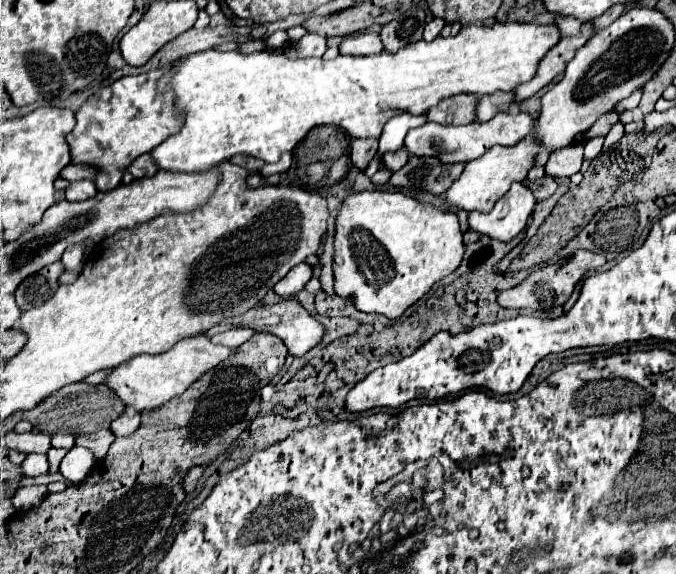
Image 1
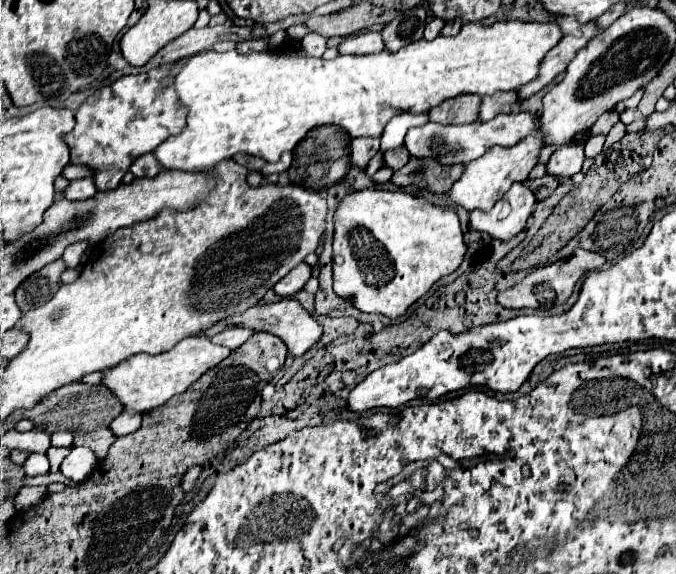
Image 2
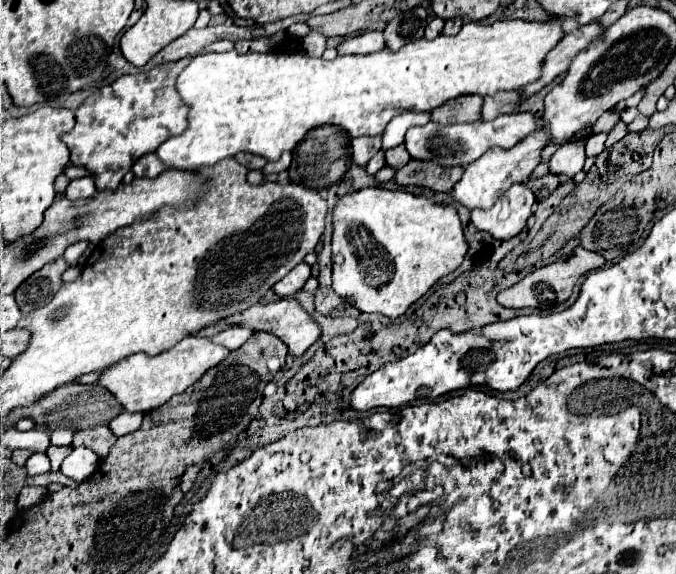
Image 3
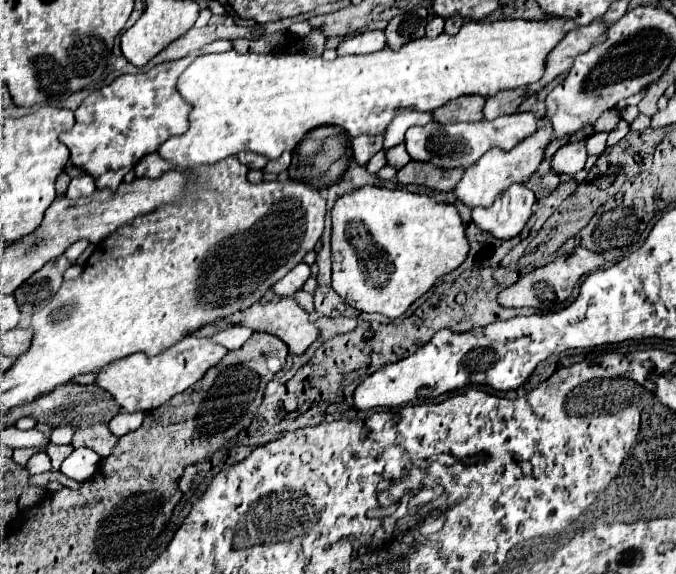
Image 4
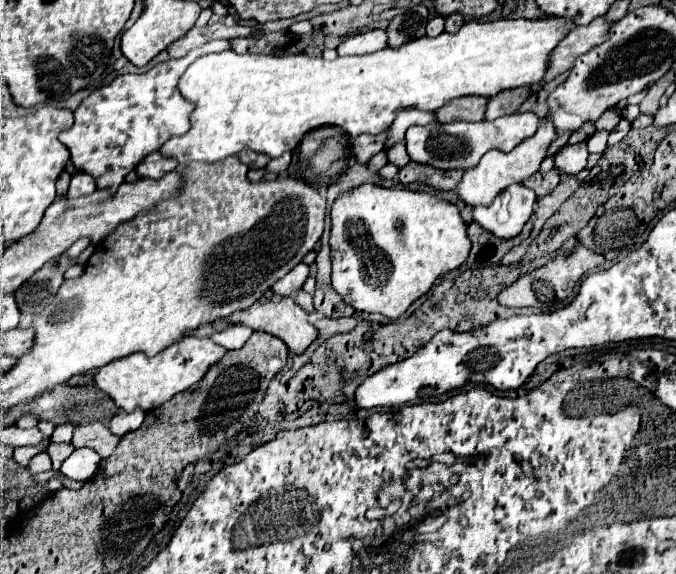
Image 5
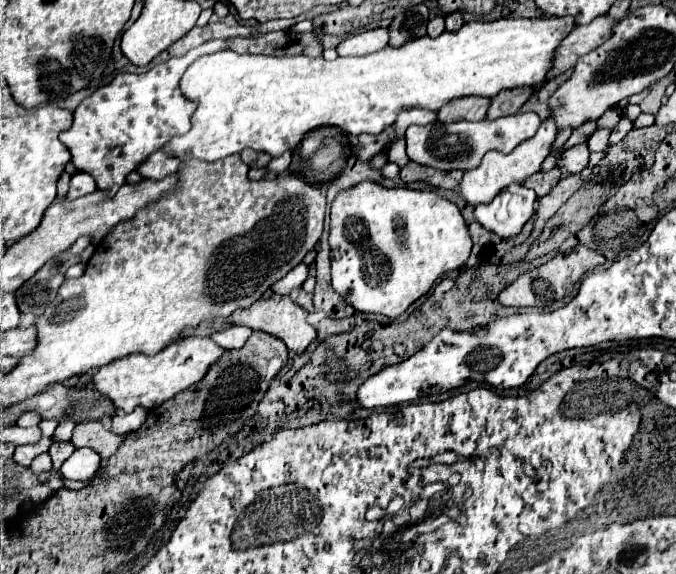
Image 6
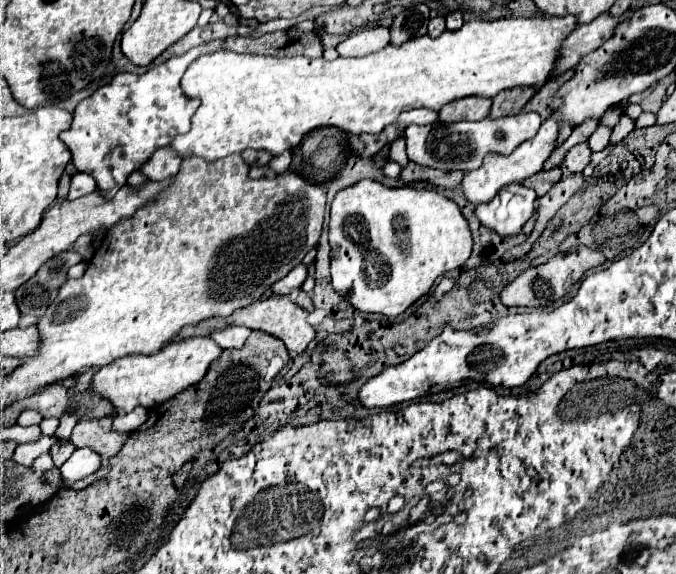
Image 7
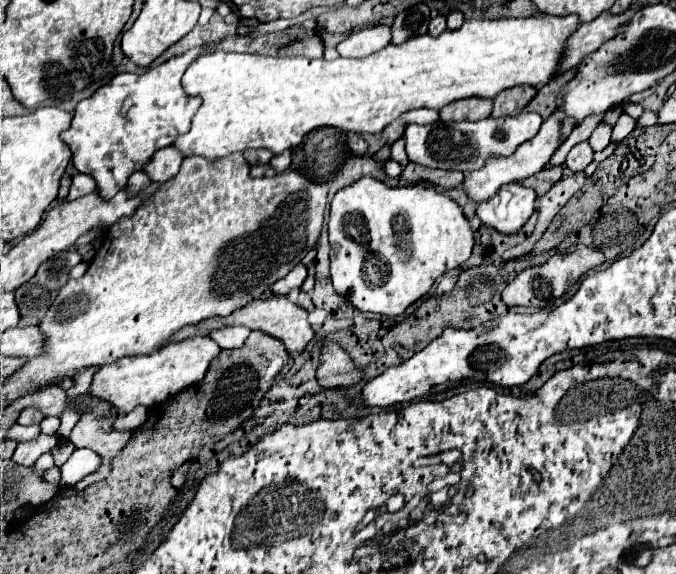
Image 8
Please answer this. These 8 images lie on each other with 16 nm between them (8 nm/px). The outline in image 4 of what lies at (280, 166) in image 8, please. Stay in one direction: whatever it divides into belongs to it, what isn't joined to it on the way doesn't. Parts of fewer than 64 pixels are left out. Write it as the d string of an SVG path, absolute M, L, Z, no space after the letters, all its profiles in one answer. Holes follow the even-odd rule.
M284 152L278 160L268 162L268 164L266 164L266 168L264 168L264 172L274 172L274 174L280 174L280 172L284 172L284 170L290 166L290 160L292 160L290 152Z

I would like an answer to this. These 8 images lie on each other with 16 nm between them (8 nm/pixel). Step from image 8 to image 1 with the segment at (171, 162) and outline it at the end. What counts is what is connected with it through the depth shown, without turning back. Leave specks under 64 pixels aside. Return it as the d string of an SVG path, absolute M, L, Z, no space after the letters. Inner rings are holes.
M142 154L140 158L136 158L128 168L126 172L130 172L134 178L142 178L142 176L154 176L158 170L154 168L154 164L150 162L150 156Z

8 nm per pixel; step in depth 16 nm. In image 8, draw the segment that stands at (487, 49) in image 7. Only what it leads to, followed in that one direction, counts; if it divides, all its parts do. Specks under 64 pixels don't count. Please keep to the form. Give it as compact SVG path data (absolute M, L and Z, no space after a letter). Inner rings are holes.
M536 14L532 18L472 18L466 20L460 30L446 30L436 38L432 38L430 34L414 36L400 46L388 44L386 48L364 58L340 56L332 62L324 58L272 58L220 50L214 54L204 54L188 66L182 78L184 92L188 96L202 98L202 106L192 118L190 132L178 136L170 146L176 148L184 158L202 156L206 160L216 160L234 152L242 152L246 148L266 148L278 156L288 148L296 148L310 130L320 126L334 126L354 134L378 134L402 112L414 108L440 110L454 100L470 96L494 98L502 90L524 84L540 88L552 80L556 64L560 60L560 48L578 26L578 16L558 18L548 14Z

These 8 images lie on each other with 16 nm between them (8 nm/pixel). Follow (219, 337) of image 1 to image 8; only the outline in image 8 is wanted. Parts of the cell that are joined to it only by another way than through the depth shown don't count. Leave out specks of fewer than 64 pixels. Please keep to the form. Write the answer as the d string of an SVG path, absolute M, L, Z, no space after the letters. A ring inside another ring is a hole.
M228 326L222 330L212 330L210 338L220 346L220 348L240 348L250 334L250 328L244 326Z

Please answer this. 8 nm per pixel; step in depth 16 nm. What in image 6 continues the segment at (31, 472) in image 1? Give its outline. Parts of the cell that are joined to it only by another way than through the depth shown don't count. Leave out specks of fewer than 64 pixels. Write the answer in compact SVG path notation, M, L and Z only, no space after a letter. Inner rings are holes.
M40 454L40 456L36 456L36 458L32 460L32 464L30 464L30 470L32 470L34 474L52 470L52 460L50 460L50 456L48 456L48 454Z

